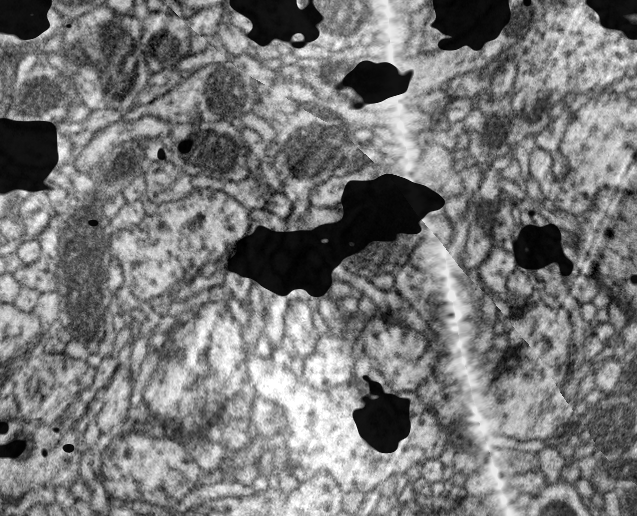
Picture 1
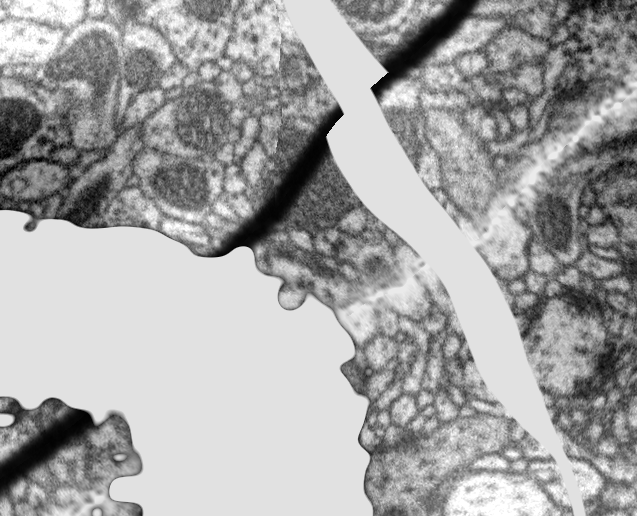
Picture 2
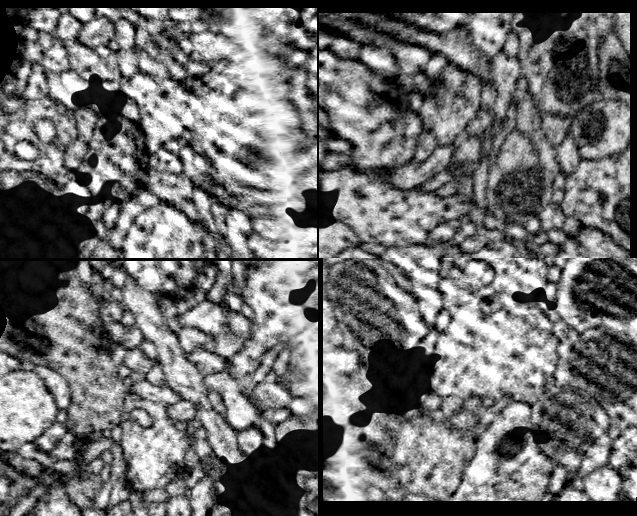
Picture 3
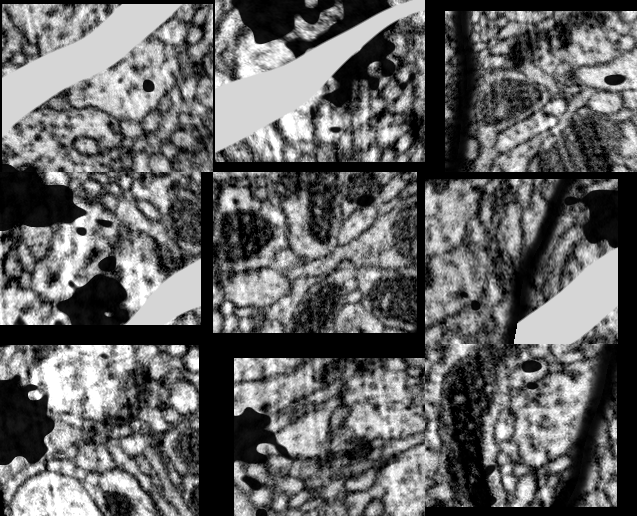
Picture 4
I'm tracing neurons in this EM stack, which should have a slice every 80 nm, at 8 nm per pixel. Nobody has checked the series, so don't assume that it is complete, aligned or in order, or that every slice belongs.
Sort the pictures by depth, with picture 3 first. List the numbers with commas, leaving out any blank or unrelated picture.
3, 2, 4, 1

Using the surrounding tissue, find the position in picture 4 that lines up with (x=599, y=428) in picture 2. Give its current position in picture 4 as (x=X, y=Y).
(x=140, y=451)

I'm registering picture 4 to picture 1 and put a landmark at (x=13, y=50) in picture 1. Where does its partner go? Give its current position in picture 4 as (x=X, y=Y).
(x=221, y=187)

